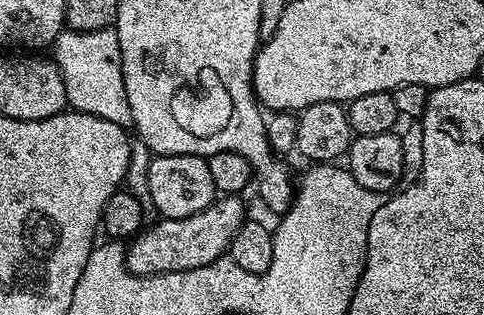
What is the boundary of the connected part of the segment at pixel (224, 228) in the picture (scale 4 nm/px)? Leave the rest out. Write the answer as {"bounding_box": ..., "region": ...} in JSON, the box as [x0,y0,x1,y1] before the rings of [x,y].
{"bounding_box":[126,195,248,275],"region":[[[222,195],[200,213],[192,213],[192,217],[159,218],[158,223],[151,227],[149,224],[129,240],[126,247],[126,268],[131,275],[159,275],[212,265],[212,261],[223,258],[229,252],[232,237],[236,237],[248,218],[246,207],[240,200],[238,195]]]}

